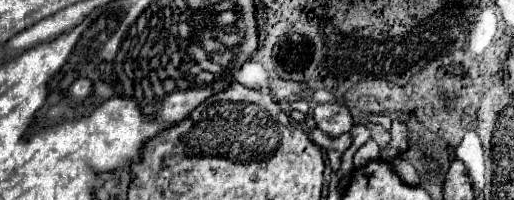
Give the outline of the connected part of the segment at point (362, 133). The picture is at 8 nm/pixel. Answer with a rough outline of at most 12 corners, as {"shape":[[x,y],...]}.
{"shape":[[364,124],[352,128],[352,152],[370,140],[370,130]]}

